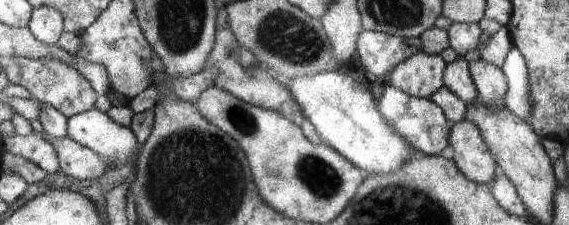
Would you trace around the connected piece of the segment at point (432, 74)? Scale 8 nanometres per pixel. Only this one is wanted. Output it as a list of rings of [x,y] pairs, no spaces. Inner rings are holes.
[[[417,52],[391,72],[391,85],[419,99],[431,99],[443,86],[445,62],[441,56]]]

